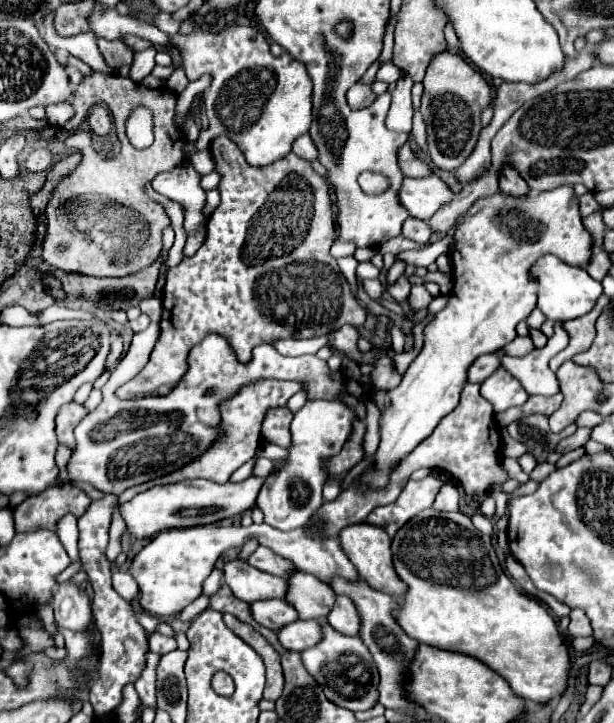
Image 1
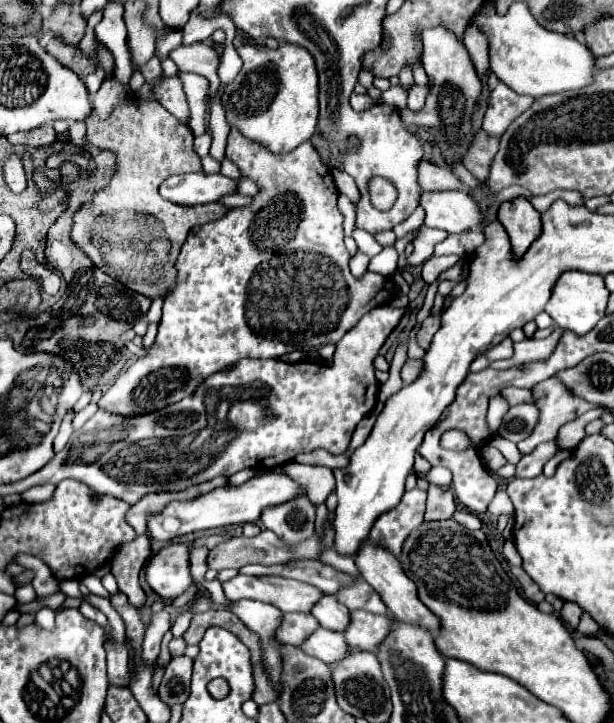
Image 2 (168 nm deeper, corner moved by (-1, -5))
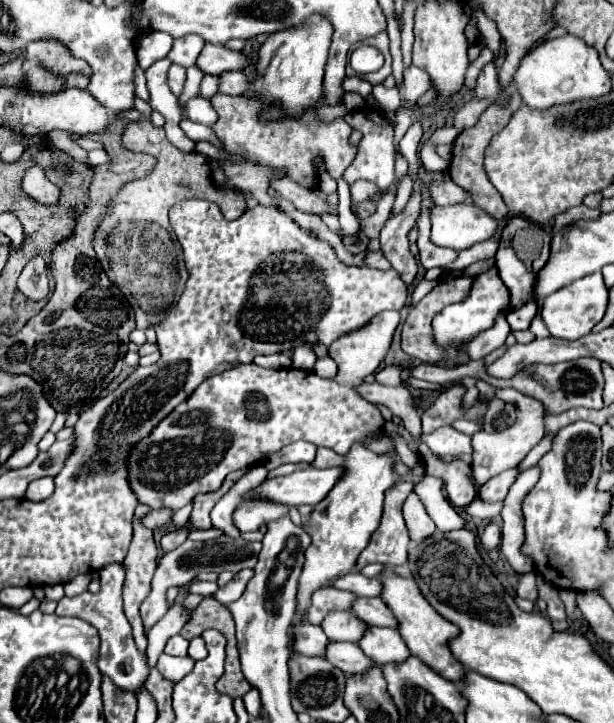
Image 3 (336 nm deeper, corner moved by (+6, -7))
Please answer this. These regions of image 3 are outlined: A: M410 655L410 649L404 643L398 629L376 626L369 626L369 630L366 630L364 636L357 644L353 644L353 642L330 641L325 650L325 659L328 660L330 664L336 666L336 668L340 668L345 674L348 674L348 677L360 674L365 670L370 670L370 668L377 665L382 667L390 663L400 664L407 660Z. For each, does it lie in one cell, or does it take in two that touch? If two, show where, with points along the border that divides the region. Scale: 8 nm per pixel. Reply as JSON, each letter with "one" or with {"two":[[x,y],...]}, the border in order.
{"A":{"two":[[357,643],[366,654],[377,664]]}}

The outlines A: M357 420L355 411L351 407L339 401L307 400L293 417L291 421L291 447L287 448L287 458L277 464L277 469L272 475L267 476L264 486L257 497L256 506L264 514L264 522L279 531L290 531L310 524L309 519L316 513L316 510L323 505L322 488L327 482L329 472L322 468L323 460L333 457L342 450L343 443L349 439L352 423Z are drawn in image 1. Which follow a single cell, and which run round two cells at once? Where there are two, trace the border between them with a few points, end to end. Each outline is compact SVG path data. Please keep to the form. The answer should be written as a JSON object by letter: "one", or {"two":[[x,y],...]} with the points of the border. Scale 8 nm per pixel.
{"A":"one"}

